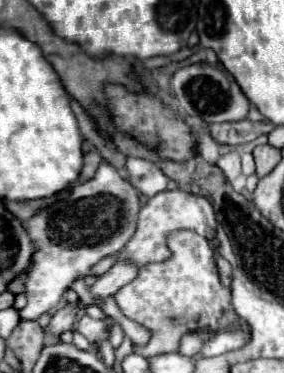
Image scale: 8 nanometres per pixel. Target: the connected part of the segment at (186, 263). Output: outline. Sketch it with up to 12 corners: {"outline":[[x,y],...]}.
{"outline":[[169,233],[169,261],[141,267],[115,293],[153,333],[143,357],[189,331],[237,321],[213,249]]}

